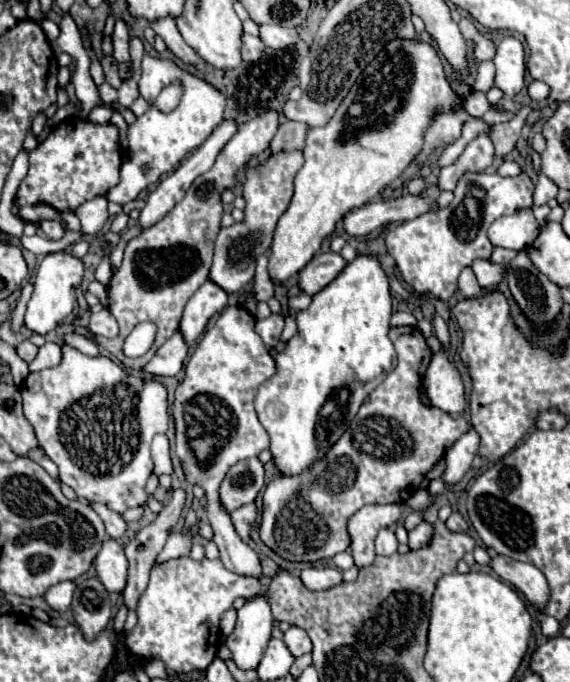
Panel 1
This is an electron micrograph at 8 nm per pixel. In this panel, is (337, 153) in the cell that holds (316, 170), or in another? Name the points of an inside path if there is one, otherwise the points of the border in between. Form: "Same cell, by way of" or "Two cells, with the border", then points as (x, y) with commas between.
Same cell, by way of (325, 159)

